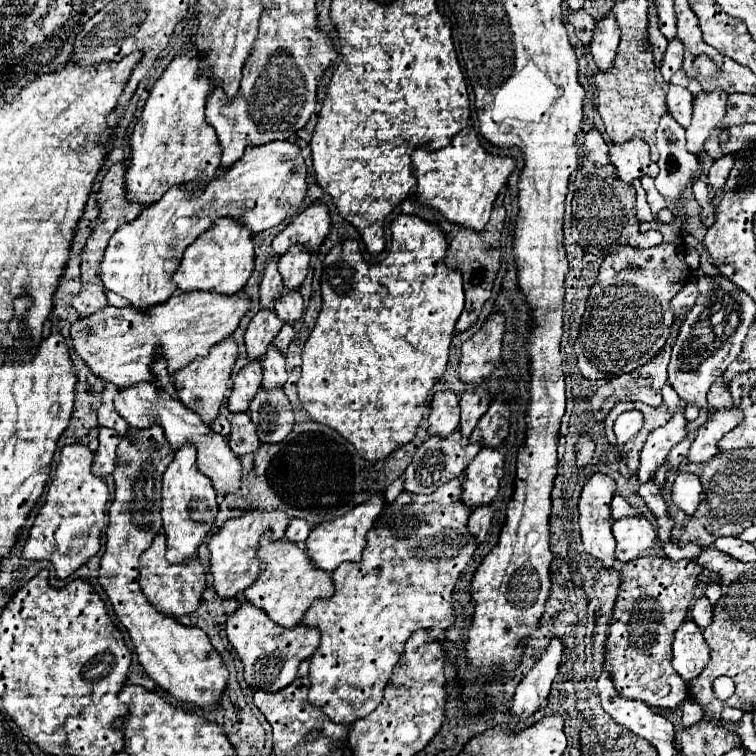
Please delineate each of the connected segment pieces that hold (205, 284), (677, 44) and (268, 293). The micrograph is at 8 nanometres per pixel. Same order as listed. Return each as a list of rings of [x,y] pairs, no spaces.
[[[217,219],[215,227],[199,235],[183,253],[179,269],[171,281],[177,285],[177,293],[187,291],[211,291],[219,295],[235,295],[245,287],[253,273],[253,241],[251,231],[233,219]]]
[[[679,39],[667,41],[667,49],[661,61],[661,75],[665,81],[671,79],[671,75],[681,67],[683,63],[683,43]]]
[[[271,257],[267,263],[265,263],[265,269],[263,269],[263,279],[261,279],[261,285],[259,285],[259,295],[261,295],[261,307],[273,307],[273,301],[283,293],[283,281],[281,281],[281,273],[279,273],[279,267],[277,267],[277,261],[279,257]]]

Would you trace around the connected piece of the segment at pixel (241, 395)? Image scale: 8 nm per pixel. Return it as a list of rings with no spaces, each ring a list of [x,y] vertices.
[[[249,359],[247,365],[235,375],[233,389],[227,401],[231,413],[249,411],[249,403],[255,397],[255,391],[261,387],[261,361]]]

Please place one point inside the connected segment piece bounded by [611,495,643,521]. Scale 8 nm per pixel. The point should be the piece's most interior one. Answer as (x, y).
(620, 508)

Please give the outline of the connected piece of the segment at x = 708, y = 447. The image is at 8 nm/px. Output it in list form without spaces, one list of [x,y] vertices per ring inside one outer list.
[[[735,407],[729,411],[711,411],[711,419],[699,427],[699,433],[687,453],[687,459],[691,463],[705,463],[715,453],[719,453],[717,441],[735,425],[739,425],[739,419],[743,419],[743,415]]]

